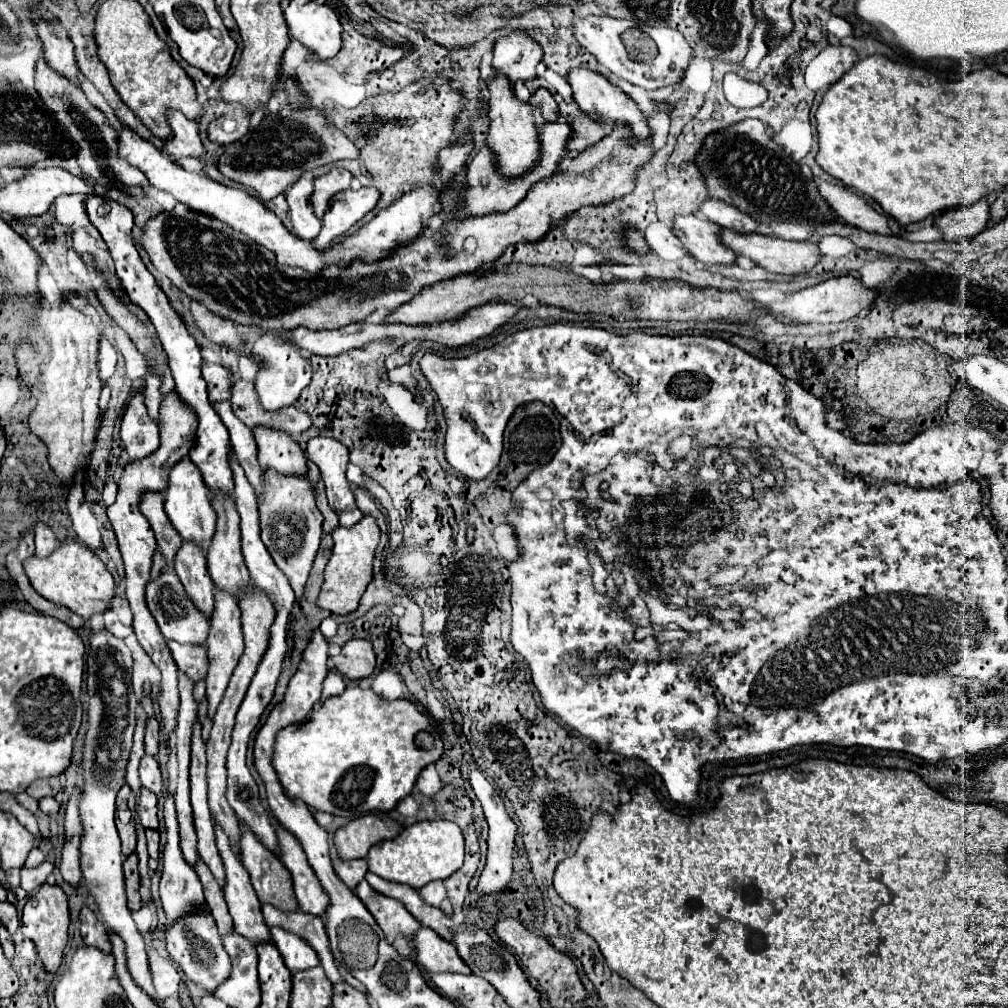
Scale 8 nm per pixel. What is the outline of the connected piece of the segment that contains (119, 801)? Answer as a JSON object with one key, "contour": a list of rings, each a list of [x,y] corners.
{"contour":[[[124,784],[119,790],[116,799],[116,810],[127,810],[132,812],[134,818],[136,814],[136,796],[128,784]]]}

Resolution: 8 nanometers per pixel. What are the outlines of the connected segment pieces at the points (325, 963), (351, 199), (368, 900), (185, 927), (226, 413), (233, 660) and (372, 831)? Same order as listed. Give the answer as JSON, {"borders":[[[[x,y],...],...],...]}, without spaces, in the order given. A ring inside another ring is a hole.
{"borders":[[[[263,904],[263,916],[267,926],[279,926],[287,932],[297,934],[299,938],[303,938],[319,956],[321,966],[325,968],[325,974],[331,982],[341,982],[341,974],[335,966],[333,960],[333,952],[329,948],[329,938],[325,932],[325,924],[319,916],[309,916],[305,912],[281,912],[269,904]]],[[[363,186],[359,190],[337,192],[329,202],[329,208],[323,216],[323,228],[313,240],[317,250],[327,250],[339,236],[343,236],[355,222],[359,222],[367,212],[379,202],[379,192],[373,186]]],[[[363,880],[357,886],[357,896],[365,904],[365,908],[373,914],[373,918],[377,920],[377,924],[383,930],[389,944],[393,944],[397,936],[409,936],[411,938],[421,928],[421,924],[405,910],[405,906],[399,900],[393,900],[389,896],[375,892],[367,884],[367,880]]],[[[199,912],[181,918],[169,932],[167,932],[167,952],[171,958],[183,968],[189,980],[203,986],[209,994],[217,990],[219,984],[223,984],[231,974],[231,960],[229,954],[223,948],[221,934],[215,926],[215,920],[211,914]]],[[[223,400],[223,402],[215,402],[215,412],[219,414],[219,418],[223,420],[227,432],[229,432],[229,442],[233,448],[235,458],[239,460],[239,464],[243,466],[249,484],[255,488],[257,496],[261,496],[261,466],[257,462],[257,446],[253,440],[253,432],[251,428],[247,428],[231,410],[231,402]]],[[[215,588],[215,608],[211,620],[211,632],[207,638],[209,648],[209,676],[207,676],[207,698],[209,698],[209,716],[215,716],[215,708],[223,698],[223,692],[229,684],[229,678],[243,654],[243,632],[241,632],[241,610],[233,594]]],[[[367,814],[361,818],[351,820],[343,828],[339,828],[333,836],[333,844],[337,850],[337,856],[341,860],[355,860],[365,858],[369,848],[381,840],[395,838],[399,834],[401,826],[395,820],[383,820],[377,814]]]]}

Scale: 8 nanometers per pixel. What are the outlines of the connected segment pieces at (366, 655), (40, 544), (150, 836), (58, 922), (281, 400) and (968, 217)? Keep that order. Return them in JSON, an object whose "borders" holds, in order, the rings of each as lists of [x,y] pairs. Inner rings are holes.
{"borders":[[[[349,640],[343,644],[341,654],[333,658],[335,668],[351,680],[361,680],[373,674],[375,670],[375,654],[369,640]]],[[[35,524],[35,556],[37,558],[47,558],[53,550],[57,550],[59,542],[53,534],[53,530],[45,524]]],[[[147,830],[147,846],[149,846],[149,866],[151,870],[157,870],[157,860],[159,860],[159,832],[157,830]]],[[[43,884],[35,896],[31,896],[23,908],[23,916],[21,916],[23,924],[21,924],[21,934],[23,938],[31,940],[35,944],[37,956],[43,962],[45,972],[57,972],[59,964],[61,964],[61,956],[67,944],[67,926],[69,926],[69,908],[67,908],[67,896],[63,894],[63,890],[59,886],[49,886]]],[[[265,332],[251,344],[251,352],[263,358],[259,376],[255,380],[255,388],[261,398],[261,404],[267,410],[277,410],[277,408],[293,404],[299,398],[301,390],[305,386],[309,386],[309,382],[311,382],[309,358],[303,354],[301,348],[293,346],[285,336],[281,336],[281,332]]],[[[985,198],[967,208],[953,208],[935,218],[945,242],[967,242],[987,228],[989,204]]]]}

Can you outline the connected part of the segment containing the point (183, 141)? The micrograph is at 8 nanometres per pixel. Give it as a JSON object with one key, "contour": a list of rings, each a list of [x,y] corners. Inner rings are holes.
{"contour":[[[179,110],[167,112],[167,120],[173,130],[173,136],[165,140],[165,148],[167,148],[167,154],[173,162],[177,162],[181,156],[199,158],[205,154],[203,142],[199,138],[197,122],[187,120],[185,114],[181,114]]]}

